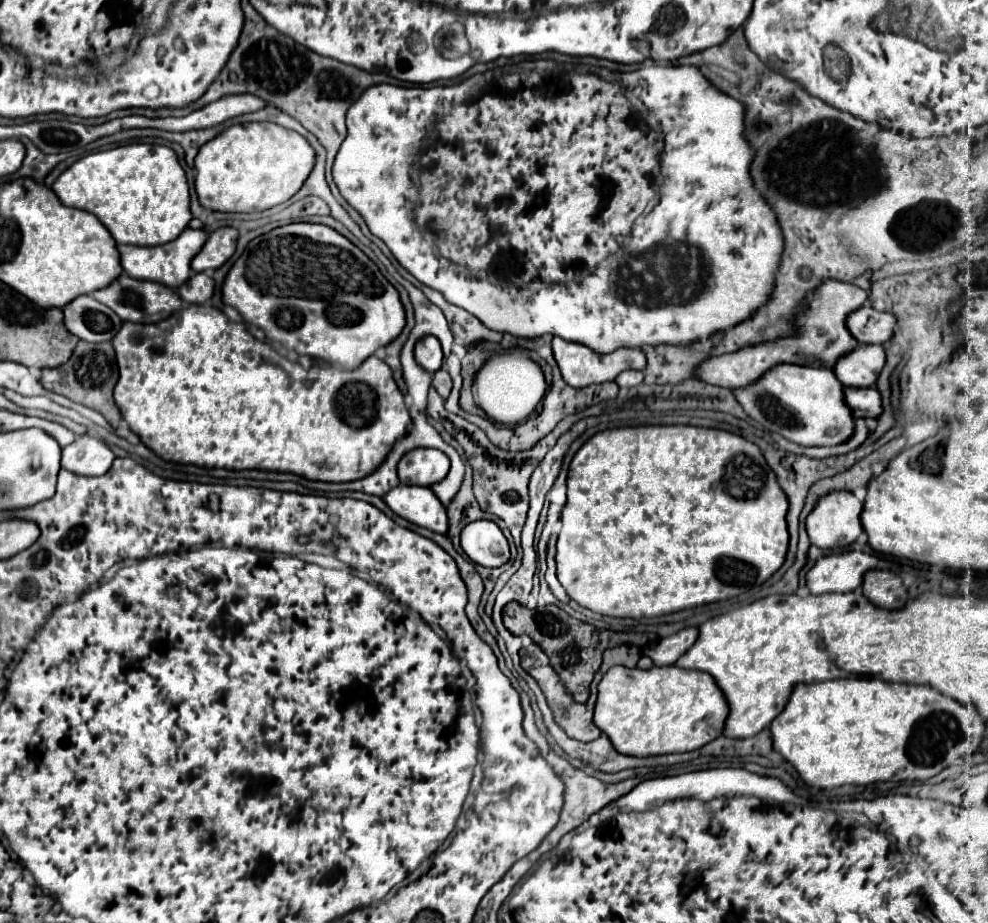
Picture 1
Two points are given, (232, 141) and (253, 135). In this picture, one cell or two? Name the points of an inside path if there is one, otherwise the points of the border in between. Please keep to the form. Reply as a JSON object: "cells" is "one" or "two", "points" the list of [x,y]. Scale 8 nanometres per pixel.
{"cells":"one","points":[[252,147]]}

